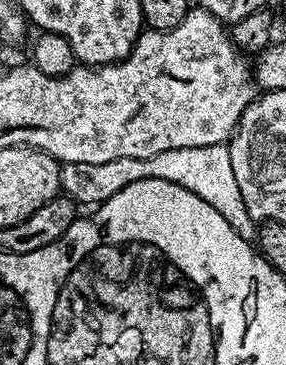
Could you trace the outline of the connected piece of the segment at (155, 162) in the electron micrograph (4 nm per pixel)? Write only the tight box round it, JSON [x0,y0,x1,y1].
[60,144,258,239]

